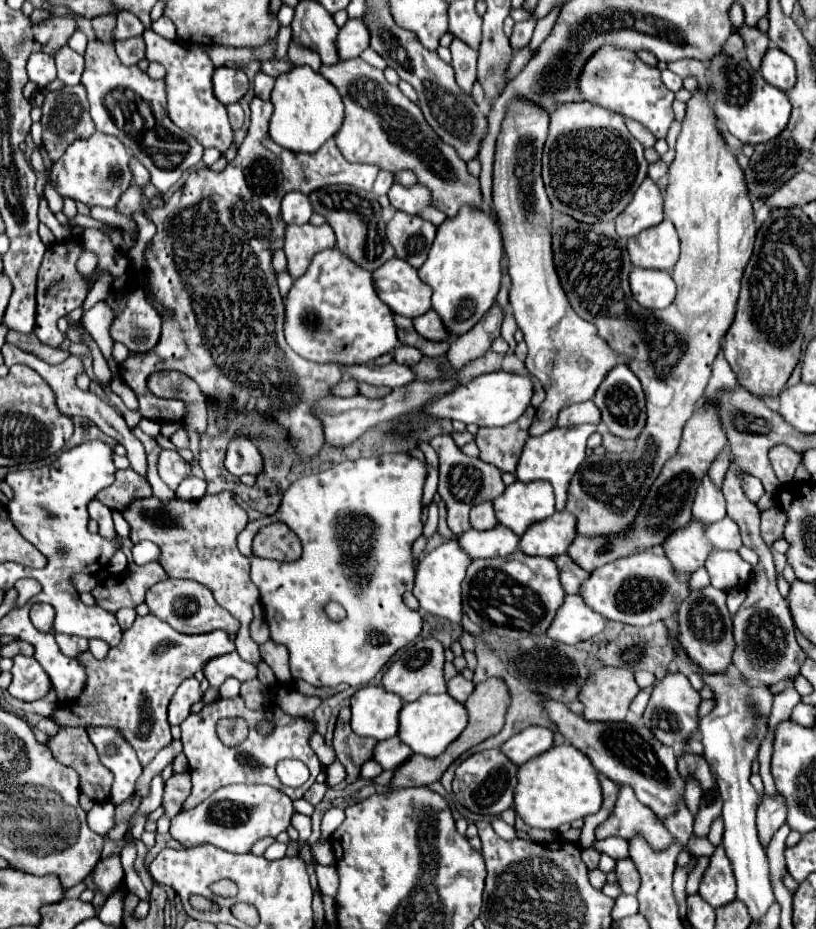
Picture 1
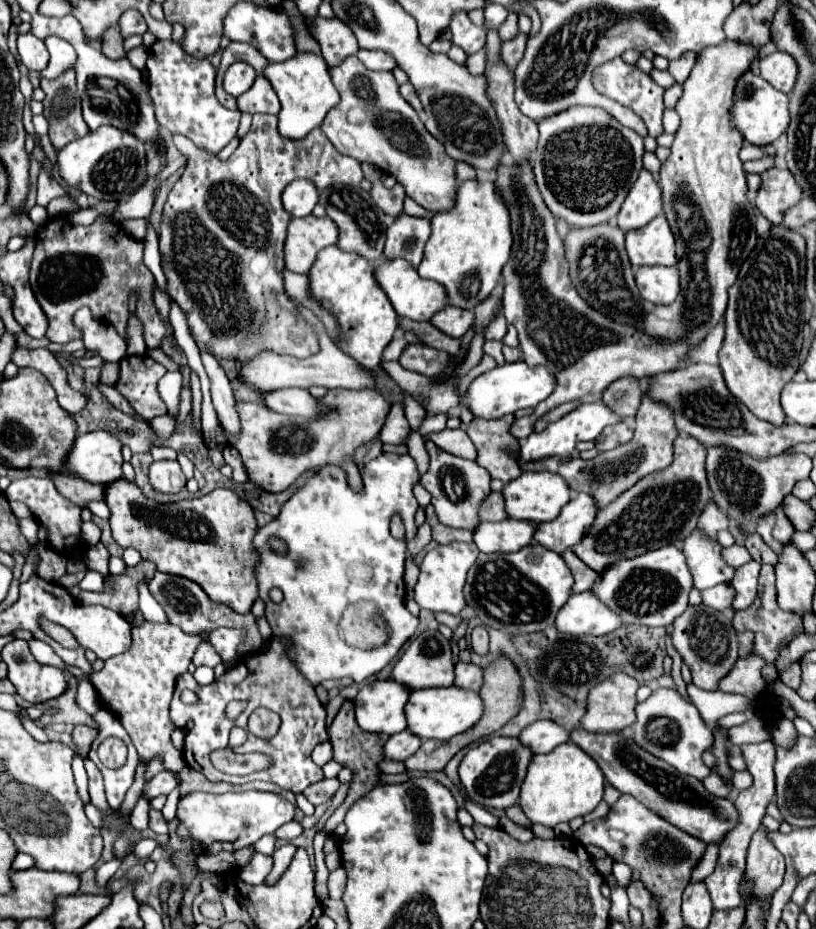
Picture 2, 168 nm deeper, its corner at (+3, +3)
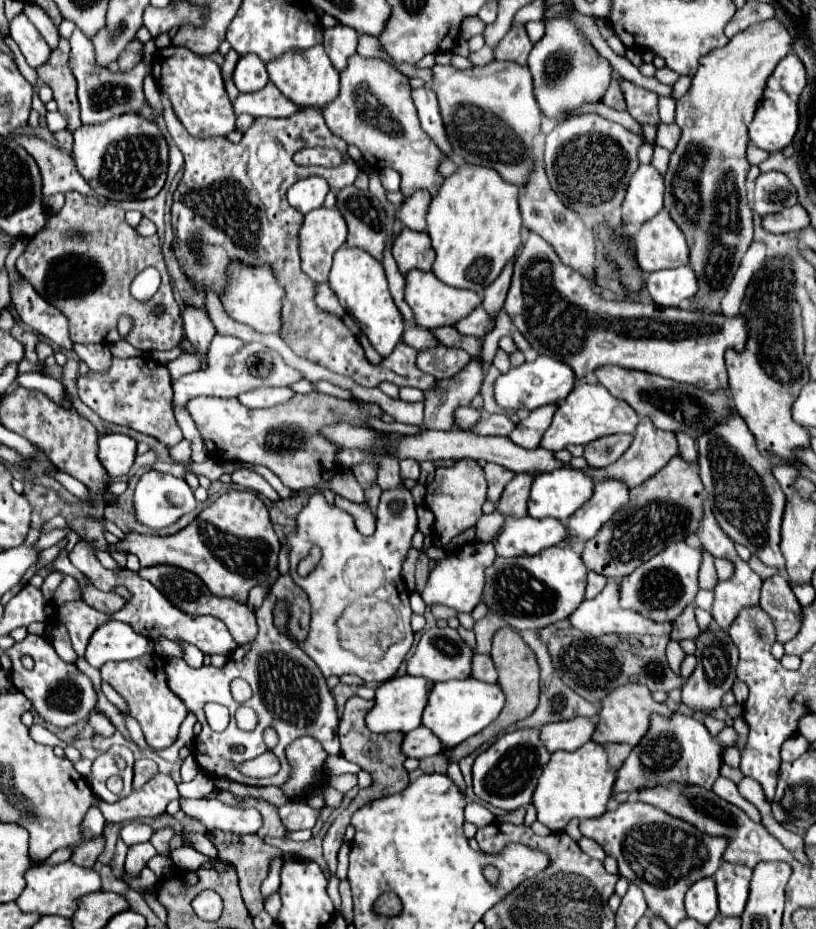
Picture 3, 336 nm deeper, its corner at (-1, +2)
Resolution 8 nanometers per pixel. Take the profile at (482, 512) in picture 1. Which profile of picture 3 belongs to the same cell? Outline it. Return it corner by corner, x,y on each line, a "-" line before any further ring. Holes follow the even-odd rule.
517,473
513,481
505,487
497,509
511,517
525,517
527,515
527,501
529,501
529,485
533,483
535,473

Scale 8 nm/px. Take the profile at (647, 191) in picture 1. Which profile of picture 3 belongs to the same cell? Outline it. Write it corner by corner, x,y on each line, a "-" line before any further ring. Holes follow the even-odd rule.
639,165
621,205
623,219
631,225
653,219
663,209
663,191
663,175
653,165

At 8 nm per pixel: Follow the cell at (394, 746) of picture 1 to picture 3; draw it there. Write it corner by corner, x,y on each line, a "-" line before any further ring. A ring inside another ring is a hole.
425,725
409,731
403,739
403,753
407,757
415,757
415,759
423,759
423,757
433,757
437,753
441,753
443,745
439,741
437,735
433,735
431,729
427,729

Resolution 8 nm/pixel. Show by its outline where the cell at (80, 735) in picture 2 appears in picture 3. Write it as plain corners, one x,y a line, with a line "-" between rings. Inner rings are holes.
93,711
93,713
91,713
89,723
95,727
95,731
97,731
99,735
113,735
113,733
115,733
113,723
111,723
103,713
99,713
99,711

